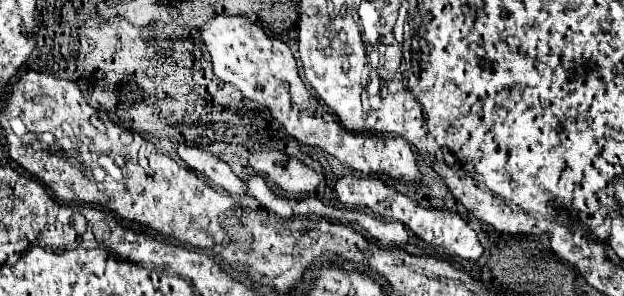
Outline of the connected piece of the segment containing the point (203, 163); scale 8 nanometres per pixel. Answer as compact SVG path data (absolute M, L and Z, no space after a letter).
M178 144L178 156L192 170L202 174L204 178L210 178L214 186L220 186L230 194L246 194L246 184L230 170L230 166L220 158L216 158L214 154L206 152L204 148Z

